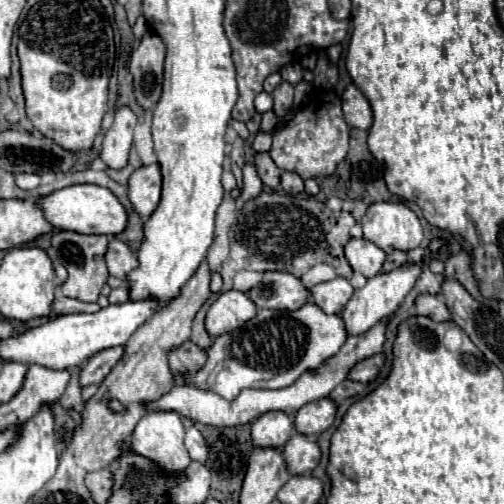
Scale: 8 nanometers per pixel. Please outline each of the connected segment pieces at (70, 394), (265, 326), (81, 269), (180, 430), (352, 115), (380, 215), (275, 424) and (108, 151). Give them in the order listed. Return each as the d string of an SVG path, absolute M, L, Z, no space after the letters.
M72 367L70 373L72 373L72 379L68 383L68 389L66 389L64 397L60 397L60 405L64 409L74 409L74 411L82 413L84 407L86 407L86 401L82 397L84 387L80 385L80 367Z
M306 303L296 311L260 309L244 327L212 337L212 343L202 349L206 355L204 367L196 373L174 375L174 383L214 391L228 401L236 399L244 389L282 389L292 385L302 373L314 373L340 351L346 339L344 319L326 315L316 303Z
M58 231L52 235L52 247L58 251L62 265L68 269L68 281L62 285L64 297L96 303L100 289L106 285L110 273L106 267L108 237L106 235L82 235L74 231Z
M146 413L130 437L130 451L152 459L164 473L174 477L184 477L192 461L184 447L184 423L176 413Z
M348 85L342 95L342 111L344 121L356 129L370 129L372 125L372 109L368 99L356 89L356 85Z
M372 203L360 223L364 229L364 239L384 251L416 249L424 237L416 213L404 203Z
M268 411L260 415L252 425L252 443L254 445L272 445L282 447L294 431L294 421L284 411Z
M122 107L116 111L112 127L104 135L100 159L110 167L110 169L124 169L128 165L128 153L134 143L134 129L136 129L136 115L128 109Z

